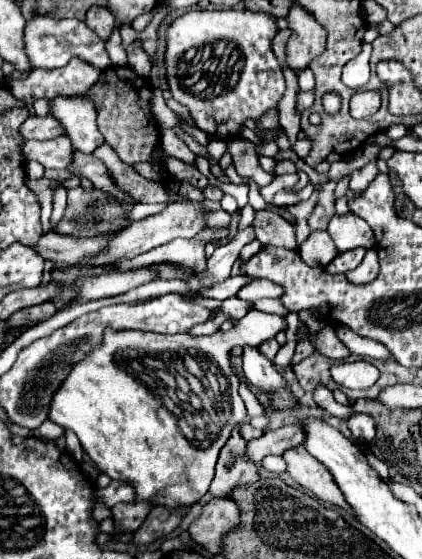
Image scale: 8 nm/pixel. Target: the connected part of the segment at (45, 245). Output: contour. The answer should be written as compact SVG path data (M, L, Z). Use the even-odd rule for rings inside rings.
M53 230L43 234L41 240L33 246L45 260L55 264L71 264L77 266L87 258L95 258L95 254L103 252L113 234L103 234L103 238L71 238L67 234L55 234Z

